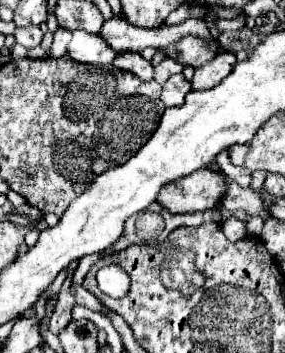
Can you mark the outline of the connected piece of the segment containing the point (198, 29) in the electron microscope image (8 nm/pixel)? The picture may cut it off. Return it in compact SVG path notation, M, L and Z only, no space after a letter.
M110 18L102 24L100 36L116 52L142 52L144 48L162 48L184 36L202 36L210 34L204 20L186 20L176 26L158 26L160 30L148 30L128 24L122 18Z

